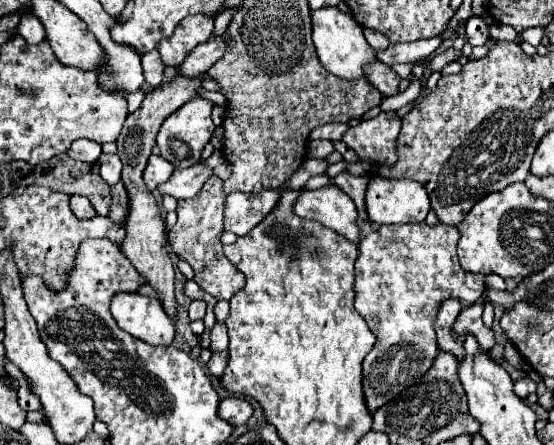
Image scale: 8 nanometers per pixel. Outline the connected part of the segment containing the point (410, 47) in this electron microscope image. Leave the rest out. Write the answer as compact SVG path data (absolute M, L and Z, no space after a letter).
M429 38L429 40L417 40L409 44L389 44L385 52L377 52L379 60L387 66L399 64L399 62L419 62L427 56L431 56L441 44L441 38Z

